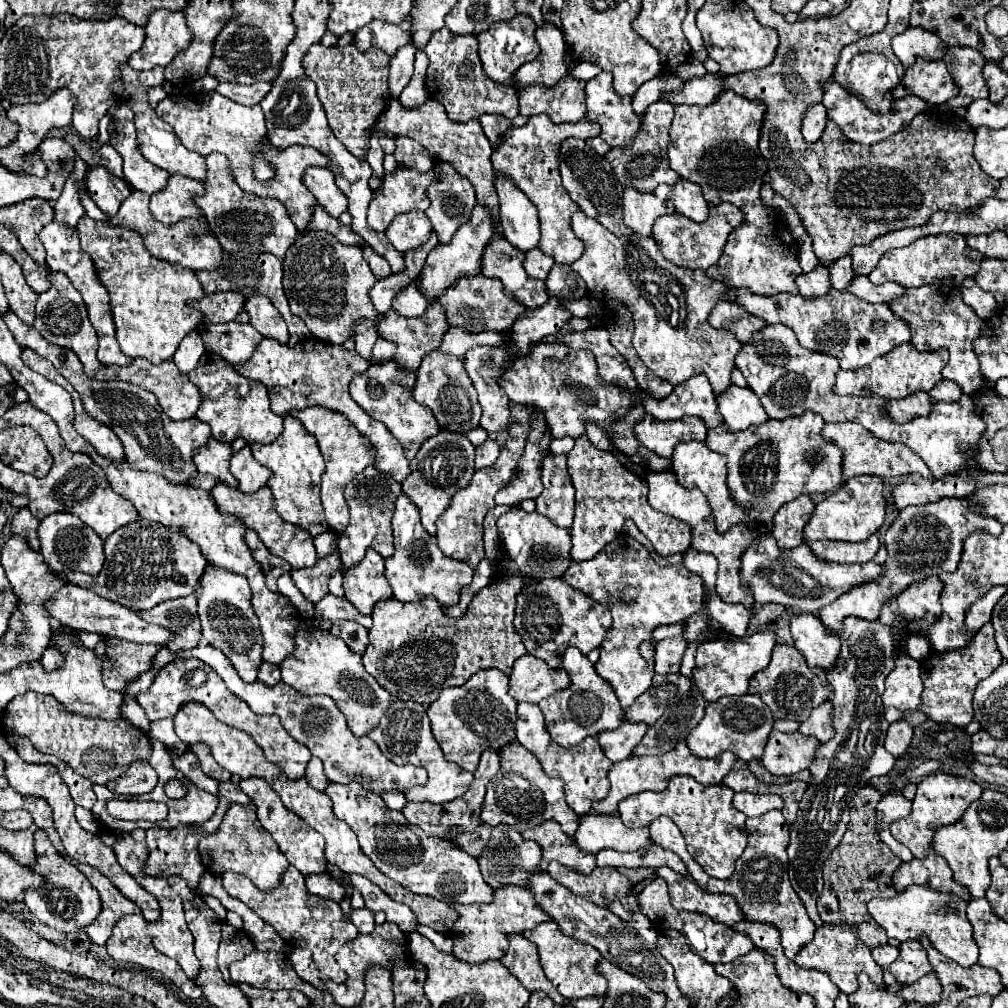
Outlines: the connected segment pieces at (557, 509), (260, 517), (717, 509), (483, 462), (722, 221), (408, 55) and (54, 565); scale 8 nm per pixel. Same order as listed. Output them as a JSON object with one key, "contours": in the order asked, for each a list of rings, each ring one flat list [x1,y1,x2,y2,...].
{"contours":[[[549,453,543,460,541,480,544,489,535,499,537,511,555,525,569,529,573,523,575,489,567,477,567,456]],[[217,483,215,489,211,491,217,507,225,513,233,513,237,517,241,517,245,521,245,525,253,531,257,531,257,535,261,537,261,541,265,543,265,547,291,563,293,569,301,569,301,567,313,567,313,563,317,561,317,555,315,555,315,545,313,545,313,539,311,535,307,535,307,531,299,531,299,527,291,527,291,523,279,519,277,511,275,511,275,503,273,503,273,495,271,495,271,489,265,485,261,487,259,491,247,495,239,489,231,489,227,487,225,483]],[[699,441,679,443,673,451,672,470,680,485,685,485,685,487,695,485,705,493,705,497,713,509,713,519,715,519,719,533,725,533,727,529,731,529,733,525,739,525,739,523,743,523,747,527,761,527,761,523,755,523,755,519,751,519,751,515,747,515,747,511,743,511,743,507,739,507,731,499,731,493,727,487,727,467,723,463,723,455,711,451,705,441,703,443,699,443]],[[487,439,481,447,477,447,477,457,475,457,475,469,483,469,483,467,491,467,495,463,495,459,499,457,499,445,491,439]],[[721,203,721,205,709,207,709,217,703,223,695,223,695,221,691,221,679,213,663,215,653,225,653,233,655,233,653,237,655,237,663,257,669,259,671,263,681,265,681,267,707,271,711,265,715,265,719,261,729,233,735,231,743,221,745,221,745,215,739,207,735,207,731,203]],[[411,37,411,43,407,43,407,47,401,47,393,57,391,57,391,65,389,65,389,91,391,97,399,97,401,91,405,89,405,85,409,83,411,75,413,75,413,61,415,61,415,41]],[[67,513,47,515,47,519,41,521,37,533,39,533,41,553,45,557,45,563,55,573,81,571,81,573,87,573,87,575,97,575,101,571,103,561,105,561,105,557,103,557,103,541,77,515,67,515]]]}

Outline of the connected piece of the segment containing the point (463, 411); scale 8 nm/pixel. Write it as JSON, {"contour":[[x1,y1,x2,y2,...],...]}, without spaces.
{"contour":[[433,351,423,357,421,367,417,371,417,381,413,387,413,397,417,403,429,407,437,419,437,423,455,433,469,433,471,429,479,427,479,419,483,409,477,401,477,391,463,367,463,359,455,355,447,355,441,351]]}

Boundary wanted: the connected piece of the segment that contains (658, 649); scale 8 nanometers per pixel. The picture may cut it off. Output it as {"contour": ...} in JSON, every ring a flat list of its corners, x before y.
{"contour":[[681,637,661,639,655,645,655,673,661,673,661,675,679,673,685,647,687,647,687,643]]}

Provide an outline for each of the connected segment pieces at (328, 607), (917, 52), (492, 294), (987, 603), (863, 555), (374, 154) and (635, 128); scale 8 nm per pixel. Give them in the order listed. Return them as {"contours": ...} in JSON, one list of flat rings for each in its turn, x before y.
{"contours":[[[327,595,325,599,321,599,315,605,315,619,321,621,339,621,339,619,349,619,349,621,357,621,361,623,365,629,371,627,371,617,361,615,347,599,343,597,335,597,335,595]],[[907,27,901,35,895,35,891,49,905,67,913,65,913,57,939,61,947,53,945,43,937,35,931,35,931,31,923,31,923,27]],[[461,275,455,285,451,285,437,303,445,309,447,323,451,327,465,327,469,333,479,331,499,331,505,333,511,329,513,321,525,311,523,303,509,297,503,291,503,283,499,279,485,279,483,275]],[[993,587,987,595,983,595,983,599,979,599,971,605,971,611,967,611,967,619,965,619,967,631,977,633,985,623,989,623,991,611,1005,591,1007,591,1007,587]],[[875,535,863,543,843,543,843,541,815,541,809,545,811,551,825,561,837,563,865,563,875,557,881,543]],[[375,133,370,139,370,148,367,155,367,161,370,164,373,171,383,180,385,171,383,168,383,159,385,156,384,151,379,145,379,138,381,137,391,137,394,138,394,135,391,133]],[[599,73,595,79,591,79,585,87,587,99,585,99,585,119,599,123,601,125,601,139,605,143,609,143,611,147,621,147,621,145,631,145,635,141,635,135,639,133,639,127,643,125,645,115,635,115,633,107,631,107,631,97,621,97,613,91,611,85,611,75,609,73]]]}

